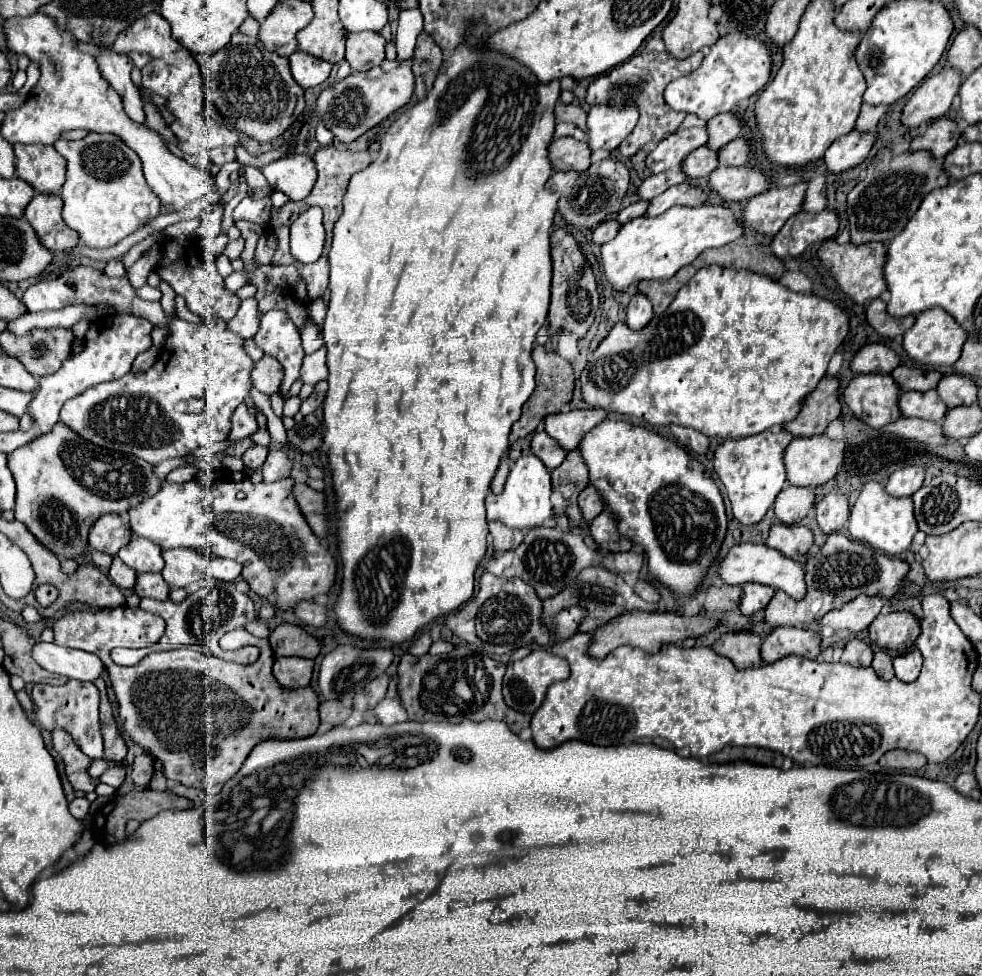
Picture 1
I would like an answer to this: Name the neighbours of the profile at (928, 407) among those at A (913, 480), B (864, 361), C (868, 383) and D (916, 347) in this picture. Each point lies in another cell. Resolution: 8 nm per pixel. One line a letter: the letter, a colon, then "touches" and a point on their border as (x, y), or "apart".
A: apart
B: apart
C: touches (897, 404)
D: apart

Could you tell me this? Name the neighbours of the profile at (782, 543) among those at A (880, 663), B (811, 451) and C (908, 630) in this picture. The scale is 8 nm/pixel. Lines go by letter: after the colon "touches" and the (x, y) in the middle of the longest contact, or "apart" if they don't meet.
A: apart
B: apart
C: apart

